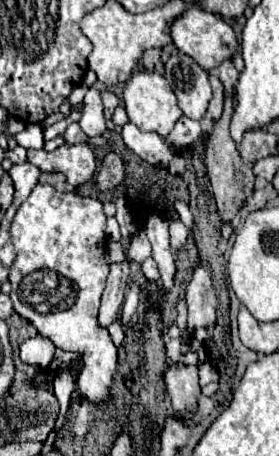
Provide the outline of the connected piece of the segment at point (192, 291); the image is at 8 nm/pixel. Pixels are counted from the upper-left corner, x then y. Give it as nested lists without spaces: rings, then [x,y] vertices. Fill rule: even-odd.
[[[201,265],[195,267],[191,281],[187,283],[187,337],[195,335],[199,327],[213,327],[215,325],[215,311],[217,311],[217,295],[211,285],[211,275]]]

